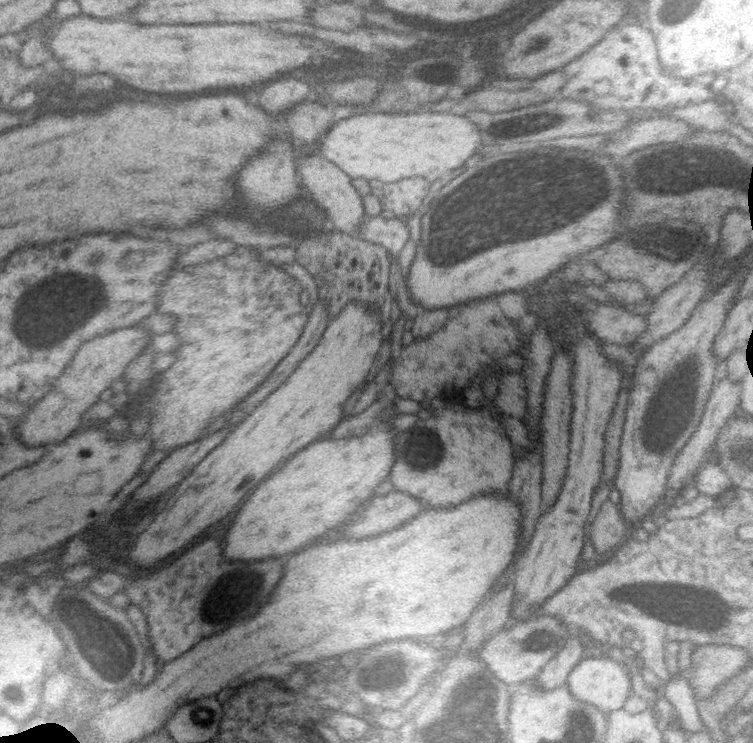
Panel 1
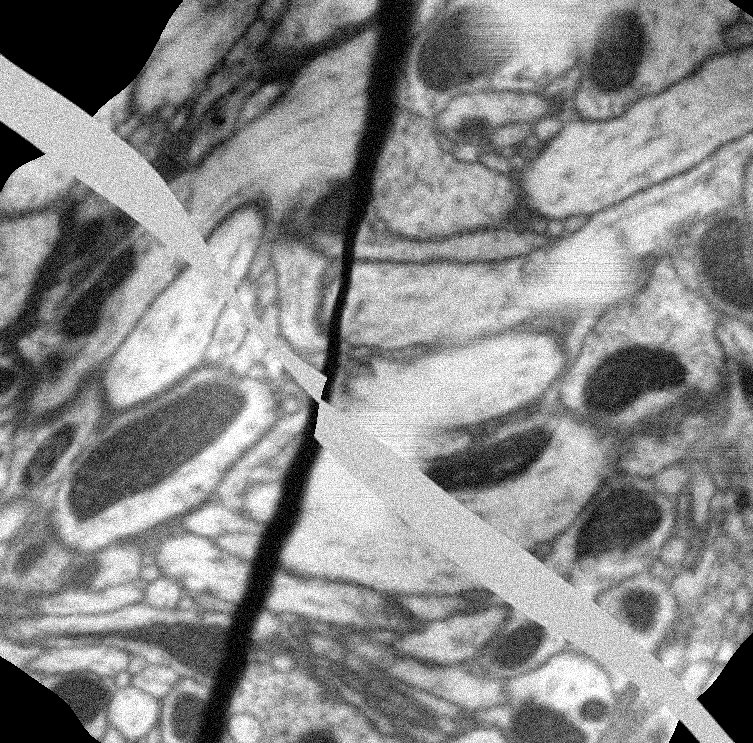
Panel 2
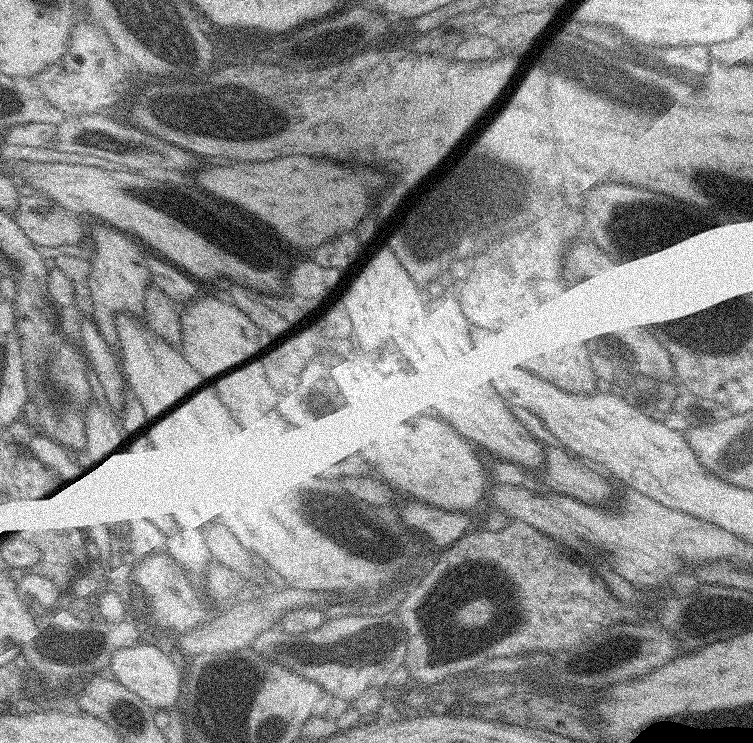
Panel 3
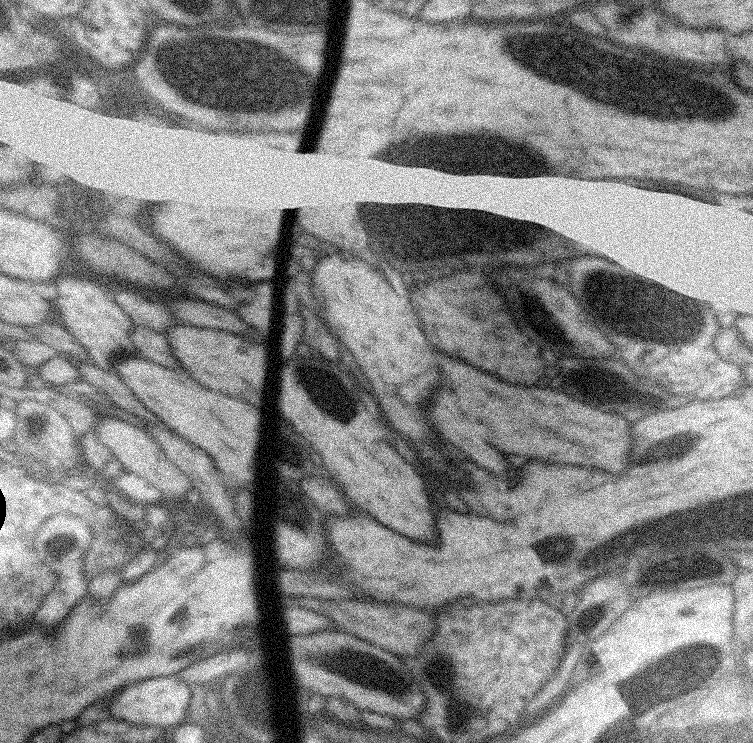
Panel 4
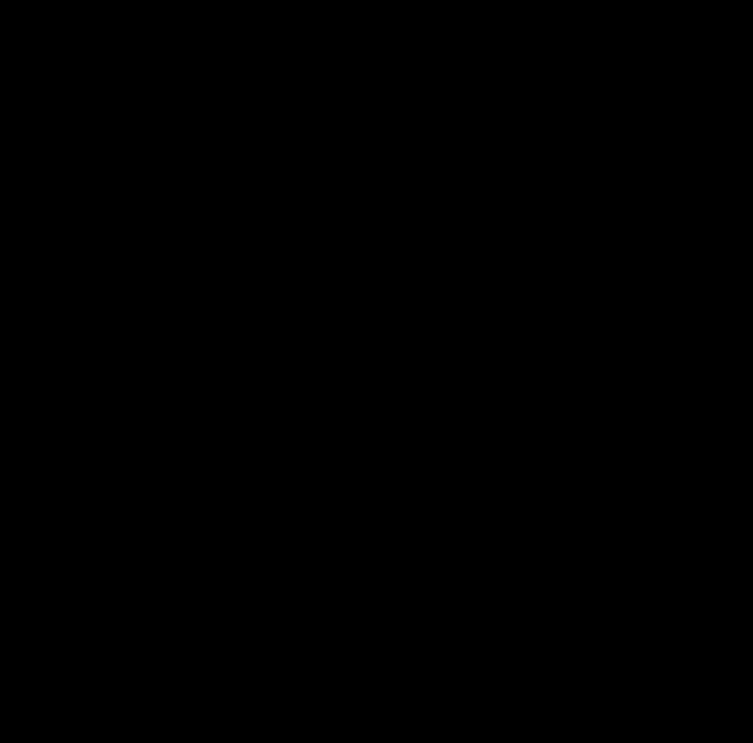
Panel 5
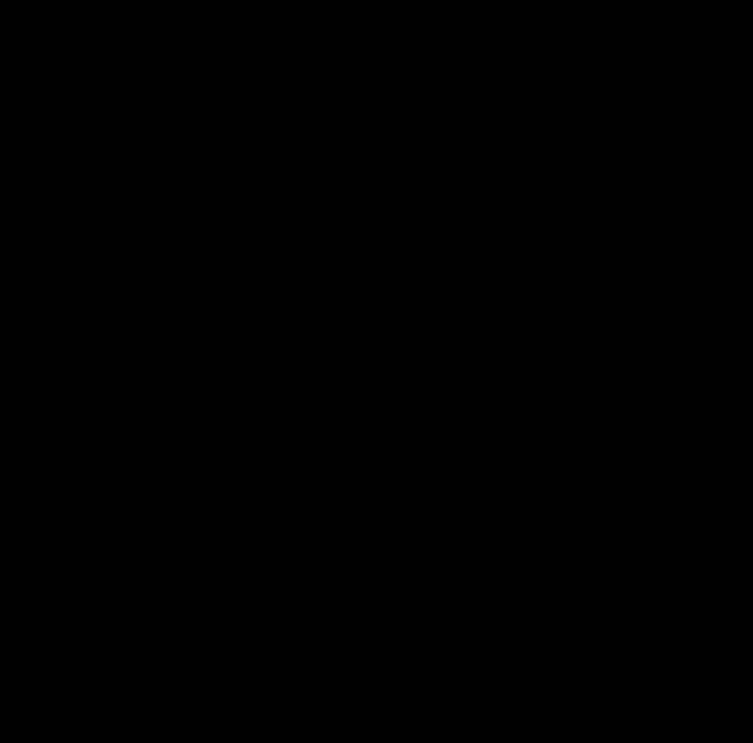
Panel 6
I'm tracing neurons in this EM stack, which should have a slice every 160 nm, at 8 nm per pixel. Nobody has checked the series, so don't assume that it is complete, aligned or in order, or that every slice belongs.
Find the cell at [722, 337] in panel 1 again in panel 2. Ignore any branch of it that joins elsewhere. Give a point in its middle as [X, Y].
[103, 660]

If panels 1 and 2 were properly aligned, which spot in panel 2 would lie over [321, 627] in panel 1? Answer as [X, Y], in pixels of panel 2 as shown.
[617, 455]

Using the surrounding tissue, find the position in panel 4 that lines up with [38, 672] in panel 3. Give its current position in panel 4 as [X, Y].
[65, 730]

